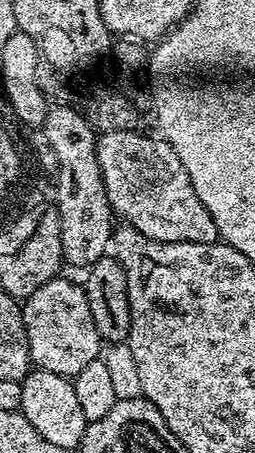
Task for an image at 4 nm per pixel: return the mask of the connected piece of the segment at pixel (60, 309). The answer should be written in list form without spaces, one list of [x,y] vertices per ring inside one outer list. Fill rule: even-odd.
[[[48,281],[23,302],[26,339],[32,364],[37,369],[54,371],[69,379],[78,375],[86,363],[97,360],[102,353],[102,342],[90,319],[90,305],[79,284],[72,281]]]

